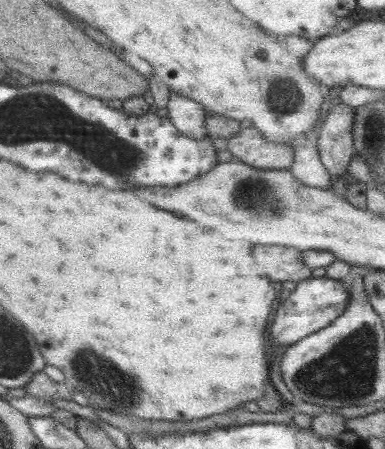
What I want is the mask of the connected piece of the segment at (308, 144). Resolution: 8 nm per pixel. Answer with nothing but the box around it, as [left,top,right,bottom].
[289,98,332,190]

